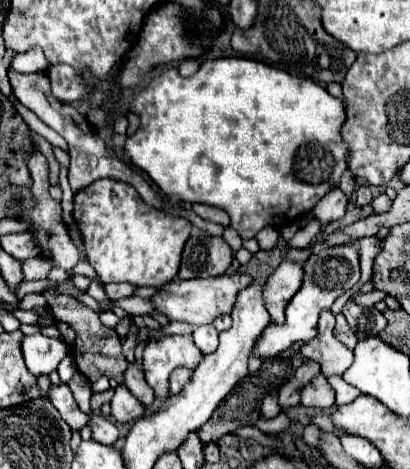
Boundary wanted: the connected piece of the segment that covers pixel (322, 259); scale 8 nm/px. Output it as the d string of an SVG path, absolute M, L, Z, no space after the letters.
M344 243L344 245L336 245L336 247L322 249L318 253L312 253L302 267L304 267L304 281L302 281L302 287L298 289L298 293L290 299L290 303L286 307L286 323L282 323L282 325L270 323L264 329L264 333L260 335L252 355L260 357L260 359L276 357L282 351L286 351L288 347L292 347L296 341L314 339L314 335L318 335L316 331L318 331L320 311L330 309L332 303L344 291L352 289L360 281L360 257L358 257L358 249L352 243Z

